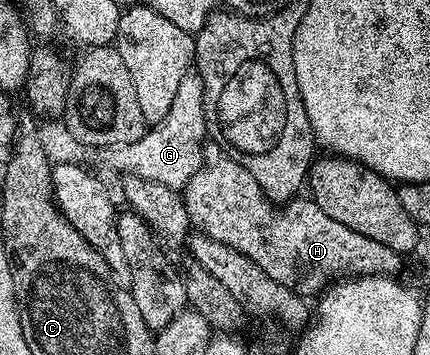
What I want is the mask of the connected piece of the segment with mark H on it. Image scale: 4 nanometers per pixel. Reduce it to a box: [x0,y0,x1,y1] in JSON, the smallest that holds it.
[183,158,402,297]

